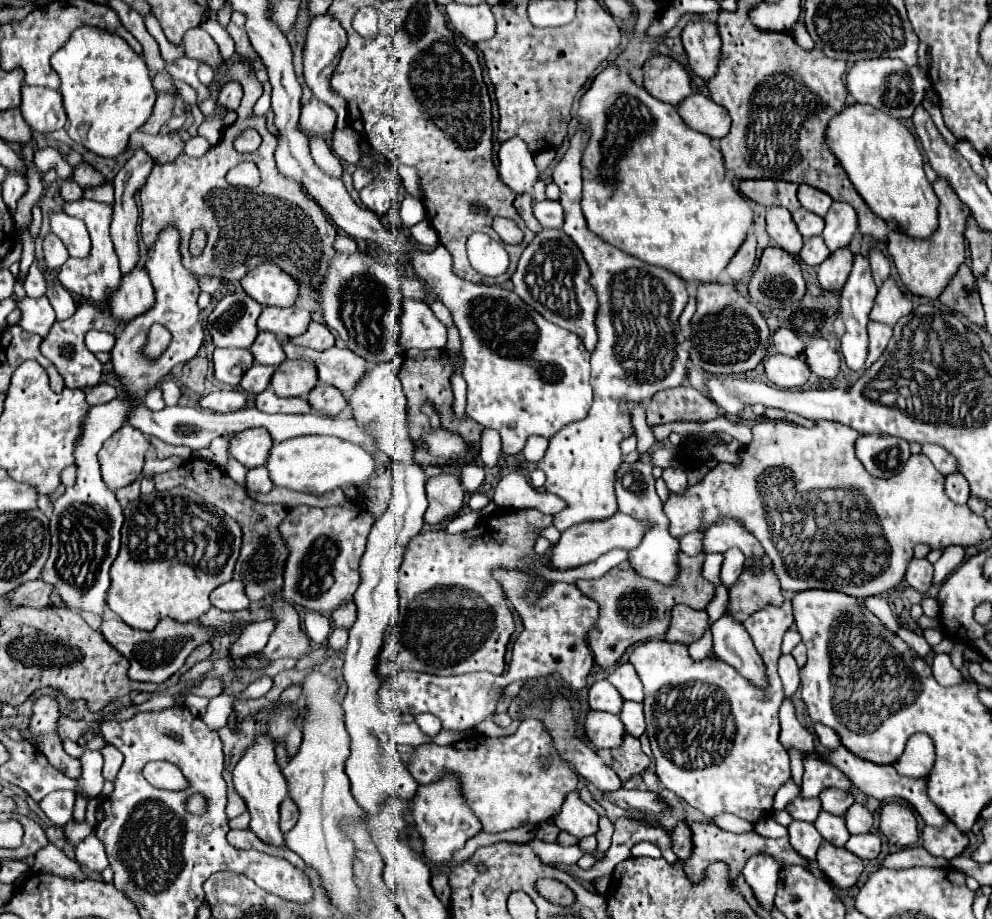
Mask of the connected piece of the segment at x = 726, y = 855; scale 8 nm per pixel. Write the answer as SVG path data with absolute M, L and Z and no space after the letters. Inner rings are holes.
M685 821L693 833L693 853L687 861L683 861L683 871L685 875L689 877L691 883L699 883L705 879L705 871L709 865L717 863L717 861L723 861L727 863L729 867L729 881L735 883L737 877L741 875L741 869L745 865L745 861L749 861L751 855L757 855L757 853L769 853L771 857L777 859L777 863L781 863L783 867L785 865L805 865L805 869L809 869L809 861L805 861L805 857L801 857L791 845L789 845L789 839L783 837L783 839L769 839L769 837L761 837L757 835L755 831L749 831L749 833L727 833L723 829L719 829L717 825L713 823L695 823L695 821Z

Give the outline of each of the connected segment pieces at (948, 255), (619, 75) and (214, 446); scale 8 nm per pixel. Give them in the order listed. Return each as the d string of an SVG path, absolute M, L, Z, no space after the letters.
M937 177L933 183L933 189L939 197L939 229L927 237L927 239L911 239L905 237L901 231L889 233L889 255L895 261L897 273L905 287L915 293L929 299L937 299L939 293L945 289L949 279L957 273L959 265L965 261L965 237L963 229L969 217L969 209L959 201L959 197L953 193L953 187L943 177Z
M609 65L605 67L591 83L589 91L581 97L581 103L579 103L579 123L585 125L585 129L589 129L589 141L585 145L585 153L583 153L583 159L581 159L581 173L583 173L583 199L581 199L581 207L583 207L583 215L587 219L587 225L589 229L599 235L603 241L615 245L617 249L649 263L649 265L657 265L657 267L663 267L663 269L669 269L673 271L675 275L679 275L681 279L685 281L701 281L701 283L707 283L707 281L715 281L719 277L719 273L725 269L725 265L731 261L731 257L735 255L735 251L739 249L739 245L743 243L749 227L753 225L753 211L749 207L749 203L743 199L743 195L733 187L731 181L725 179L725 167L723 167L723 157L721 157L721 151L713 145L713 141L699 133L699 131L693 131L689 129L681 117L677 115L677 109L669 103L663 103L655 97L651 97L643 87L639 87L631 75L623 69L619 69L617 65Z
M217 437L209 445L213 453L213 462L217 463L223 471L227 469L227 451L229 451L227 447L229 447L229 441L225 437Z

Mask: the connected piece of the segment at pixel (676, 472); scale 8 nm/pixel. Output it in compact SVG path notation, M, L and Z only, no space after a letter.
M669 467L663 471L663 479L671 491L683 491L687 487L687 475L679 467Z

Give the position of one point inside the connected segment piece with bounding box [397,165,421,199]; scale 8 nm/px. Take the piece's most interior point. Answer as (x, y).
(408, 175)

